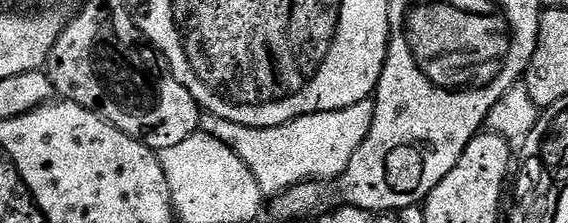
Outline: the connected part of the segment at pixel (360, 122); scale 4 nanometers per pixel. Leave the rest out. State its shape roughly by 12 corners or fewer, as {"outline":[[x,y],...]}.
{"outline":[[375,103],[248,127],[200,130],[251,169],[262,196],[340,180]]}

